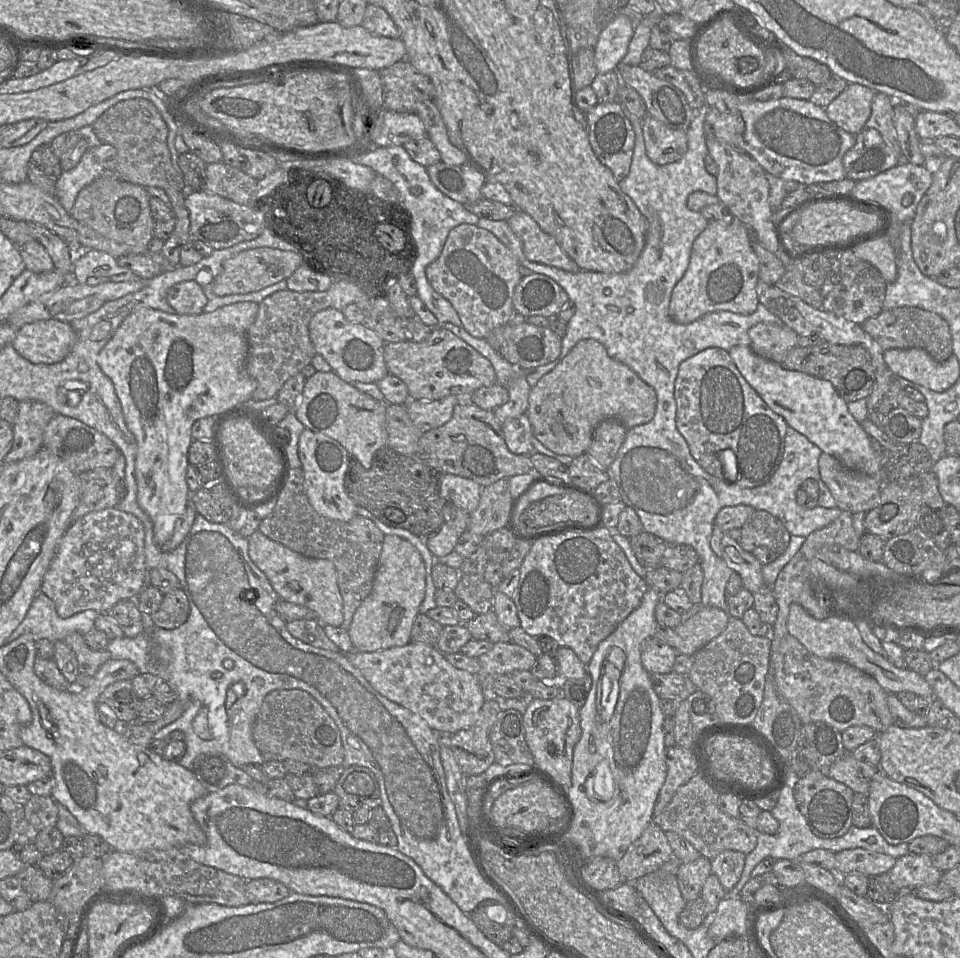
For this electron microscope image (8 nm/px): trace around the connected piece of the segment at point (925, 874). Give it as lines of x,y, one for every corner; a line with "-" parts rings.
907,853
896,859
887,876
899,890
911,891
917,887
937,884
942,874
933,865
931,856

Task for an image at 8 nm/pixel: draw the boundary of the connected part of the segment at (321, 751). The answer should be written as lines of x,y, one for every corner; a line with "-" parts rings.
281,689
268,693
252,734
264,762
296,760
313,769
324,769
342,765
344,760
341,732
336,722
311,694
301,689

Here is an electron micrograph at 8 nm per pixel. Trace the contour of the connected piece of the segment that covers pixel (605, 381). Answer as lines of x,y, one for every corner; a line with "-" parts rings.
595,339
578,341
550,372
530,389
527,416
532,433
546,448
560,455
587,453
596,426
606,419
620,421
627,430
650,422
657,396
628,366
611,358

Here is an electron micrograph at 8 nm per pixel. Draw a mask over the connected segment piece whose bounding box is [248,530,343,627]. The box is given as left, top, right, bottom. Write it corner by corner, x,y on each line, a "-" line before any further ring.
258,530
248,540
250,558
265,573
279,600
313,610
322,625
341,627
343,601
337,583
336,568
330,560
305,557
271,540

